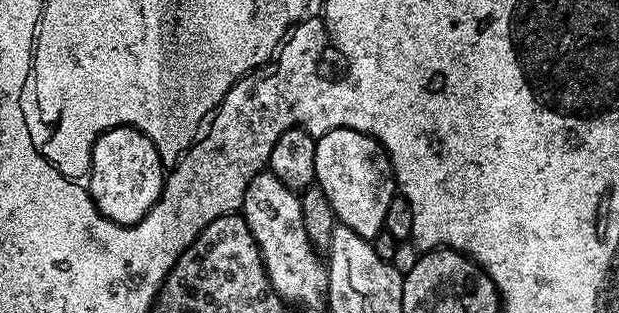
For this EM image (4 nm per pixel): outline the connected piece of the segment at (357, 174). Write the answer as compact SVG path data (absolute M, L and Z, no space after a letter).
M330 130L316 141L314 170L316 183L326 190L326 198L330 198L330 206L334 206L337 221L354 230L354 234L375 241L376 235L384 231L386 210L398 192L392 159L384 147L374 137L358 130Z

